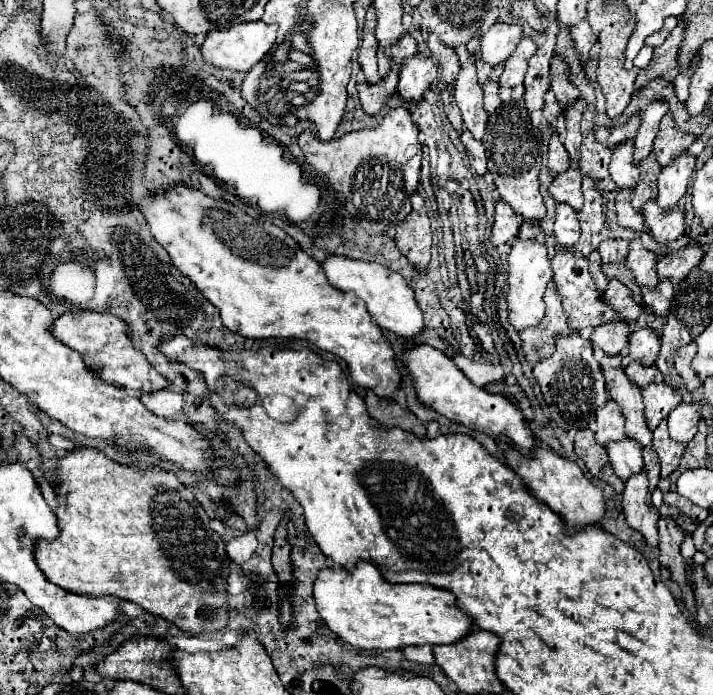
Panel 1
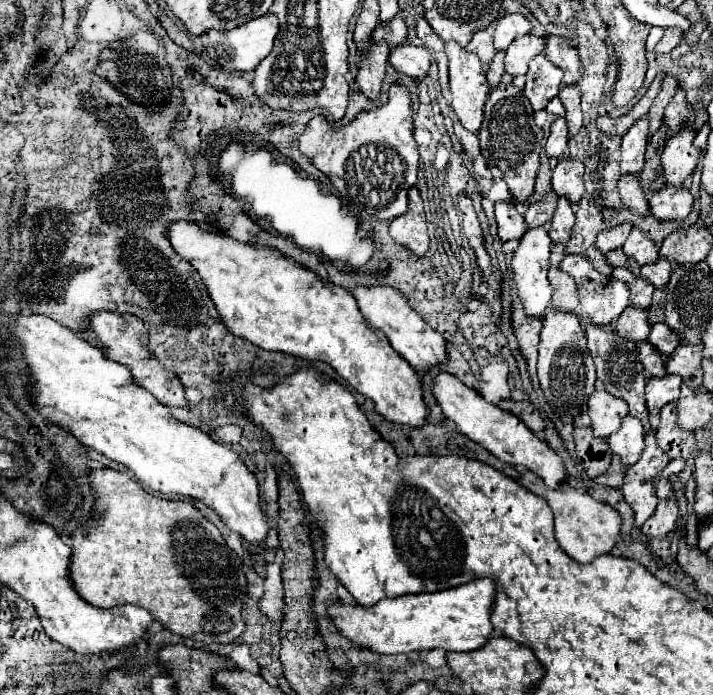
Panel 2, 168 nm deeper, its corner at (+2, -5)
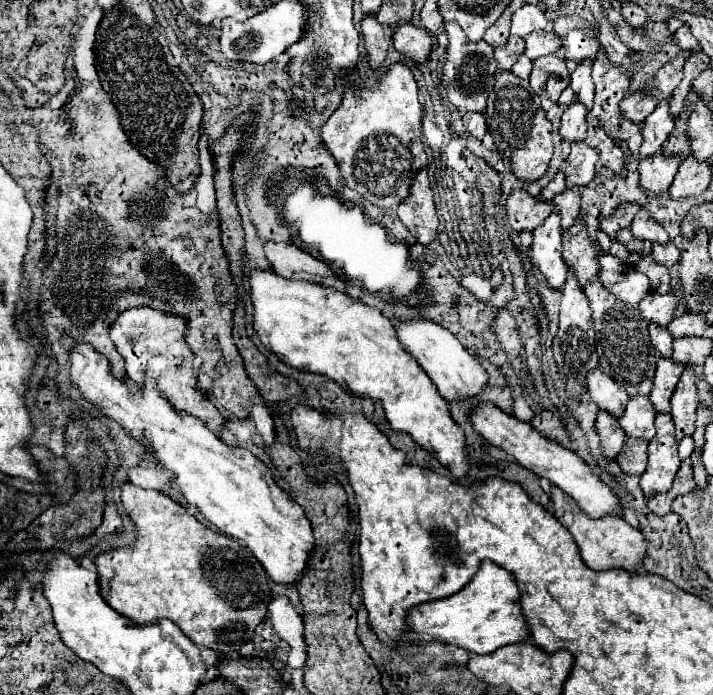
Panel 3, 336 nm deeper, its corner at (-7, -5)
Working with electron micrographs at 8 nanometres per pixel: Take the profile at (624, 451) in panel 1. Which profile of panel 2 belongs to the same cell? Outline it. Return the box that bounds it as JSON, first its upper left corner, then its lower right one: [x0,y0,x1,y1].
[608,414,644,466]

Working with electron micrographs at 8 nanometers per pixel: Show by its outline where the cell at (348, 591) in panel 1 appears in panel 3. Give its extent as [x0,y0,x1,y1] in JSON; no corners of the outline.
[405,560,529,654]

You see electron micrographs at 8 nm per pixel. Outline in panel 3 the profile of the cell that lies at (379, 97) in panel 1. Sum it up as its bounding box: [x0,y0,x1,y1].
[361,16,393,70]

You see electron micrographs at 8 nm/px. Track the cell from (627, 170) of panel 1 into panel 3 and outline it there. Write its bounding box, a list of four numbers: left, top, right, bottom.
[639,100,673,158]

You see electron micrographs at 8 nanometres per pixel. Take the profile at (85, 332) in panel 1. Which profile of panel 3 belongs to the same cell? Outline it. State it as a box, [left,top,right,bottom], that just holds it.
[109,308,223,434]

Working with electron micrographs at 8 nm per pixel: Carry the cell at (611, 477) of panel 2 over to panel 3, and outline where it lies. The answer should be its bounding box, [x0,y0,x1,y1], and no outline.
[615,438,647,476]

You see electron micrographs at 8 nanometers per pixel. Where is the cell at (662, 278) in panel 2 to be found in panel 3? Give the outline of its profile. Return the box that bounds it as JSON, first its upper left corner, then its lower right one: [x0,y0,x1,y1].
[653,242,679,266]

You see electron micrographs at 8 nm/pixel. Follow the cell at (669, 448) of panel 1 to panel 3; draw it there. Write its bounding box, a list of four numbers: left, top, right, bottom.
[671,368,697,442]

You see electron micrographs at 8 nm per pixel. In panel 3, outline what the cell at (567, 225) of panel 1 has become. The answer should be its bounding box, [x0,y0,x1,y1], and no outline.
[553,188,581,230]

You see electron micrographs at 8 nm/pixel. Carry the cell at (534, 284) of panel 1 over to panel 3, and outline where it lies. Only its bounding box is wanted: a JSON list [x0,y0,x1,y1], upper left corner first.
[531,214,567,290]

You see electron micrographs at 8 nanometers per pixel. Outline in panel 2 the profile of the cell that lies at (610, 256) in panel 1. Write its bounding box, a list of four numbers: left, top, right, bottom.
[596,222,632,254]

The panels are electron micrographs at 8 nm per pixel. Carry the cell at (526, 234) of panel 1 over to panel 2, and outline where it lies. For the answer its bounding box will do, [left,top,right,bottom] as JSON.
[524,192,558,228]

